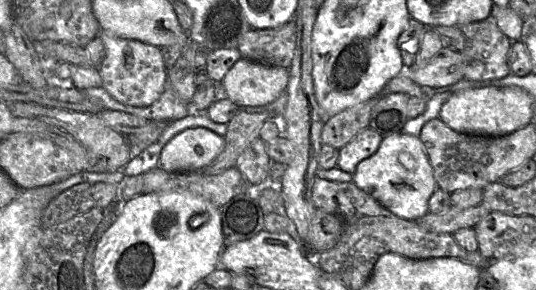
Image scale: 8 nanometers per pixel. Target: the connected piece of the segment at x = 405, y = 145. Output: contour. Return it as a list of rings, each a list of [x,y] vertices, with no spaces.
[[[404,132],[384,136],[377,152],[359,163],[353,182],[394,215],[408,220],[429,212],[428,201],[437,188],[424,144],[419,136]]]

